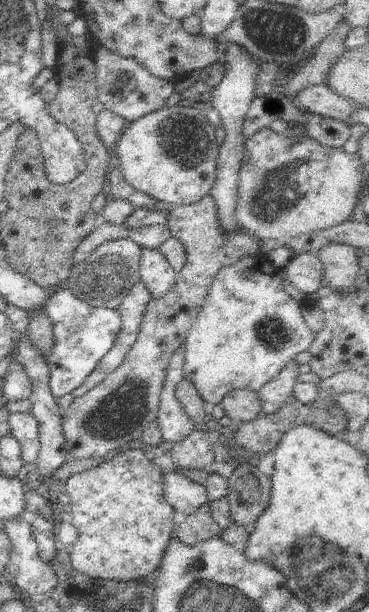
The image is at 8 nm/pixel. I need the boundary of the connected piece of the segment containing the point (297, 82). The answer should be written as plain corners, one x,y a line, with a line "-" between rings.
343,18
339,25
316,47
314,56
308,64
297,71
296,76
282,88
282,92
293,100
294,106
300,112
310,112
302,110
299,106
297,96
307,88
316,85
328,86
330,72
336,66
340,56
344,51
344,39
351,26

